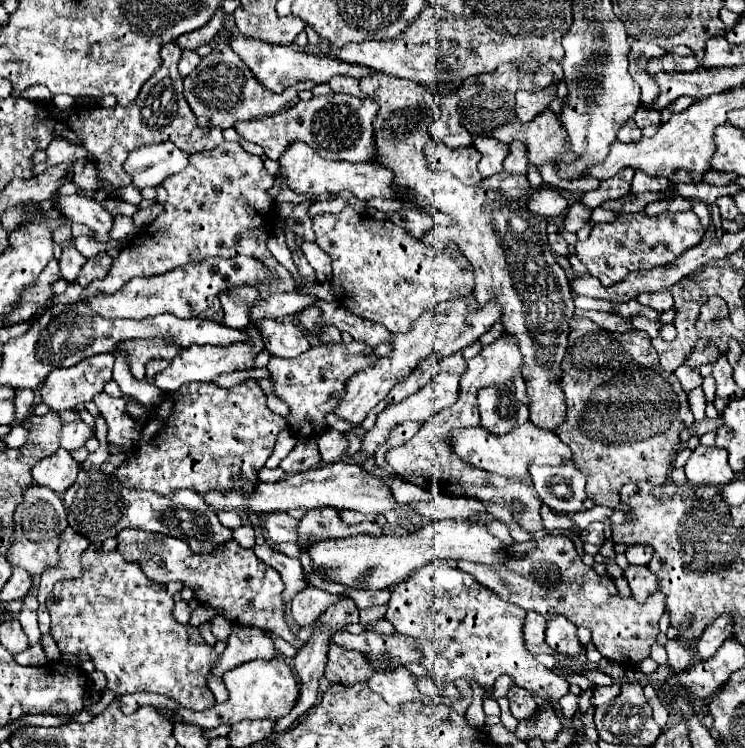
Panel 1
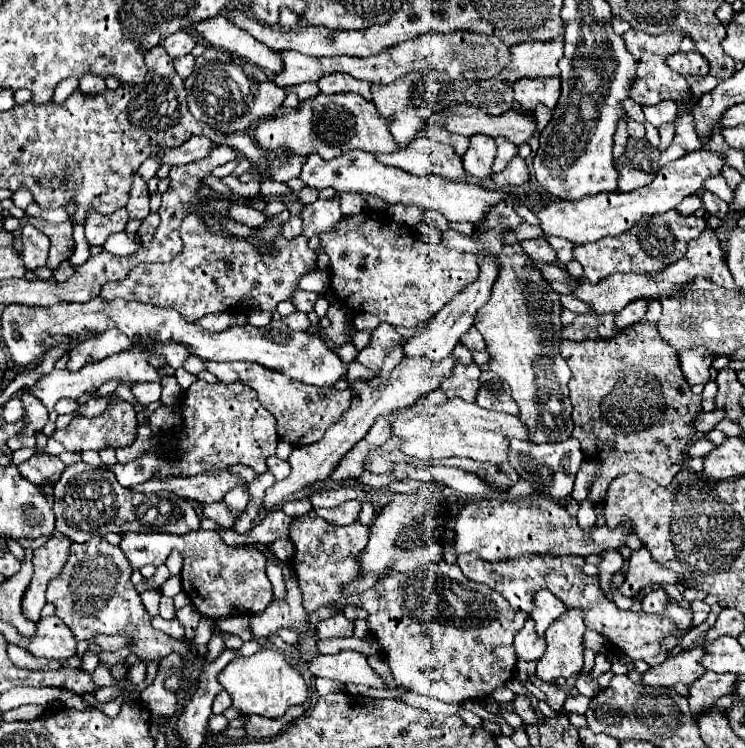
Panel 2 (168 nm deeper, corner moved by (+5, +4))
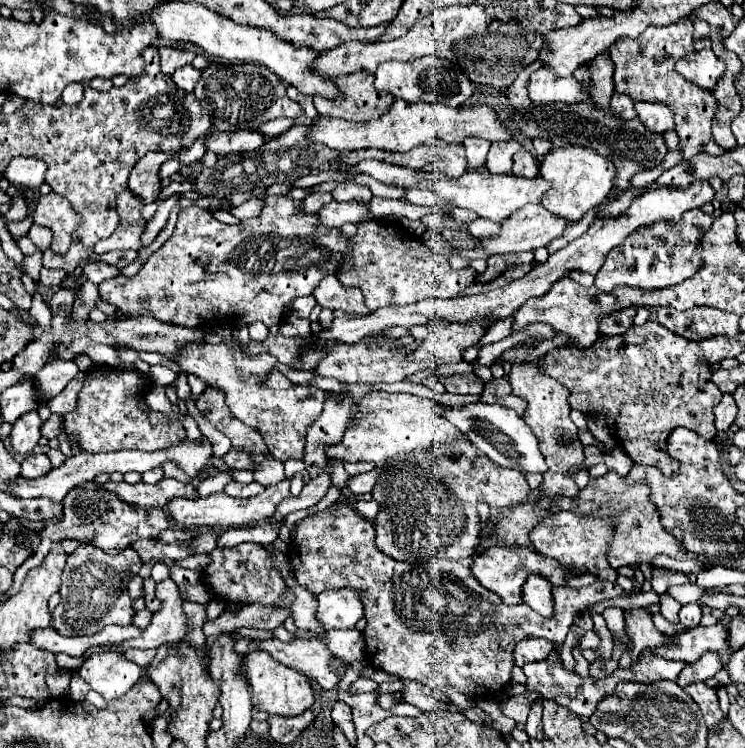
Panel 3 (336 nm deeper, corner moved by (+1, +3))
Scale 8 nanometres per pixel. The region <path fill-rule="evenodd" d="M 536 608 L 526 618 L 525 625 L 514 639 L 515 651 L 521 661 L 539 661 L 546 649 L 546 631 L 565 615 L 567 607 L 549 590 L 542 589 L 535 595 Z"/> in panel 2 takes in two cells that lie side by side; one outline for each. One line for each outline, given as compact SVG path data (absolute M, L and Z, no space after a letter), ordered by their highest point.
M546 589L537 592L535 605L534 612L530 614L534 619L534 628L539 636L545 637L546 631L561 618L561 615L565 615L568 608Z
M528 615L522 630L515 635L514 647L521 661L539 661L542 658L546 649L545 637L539 636L535 631L531 615Z

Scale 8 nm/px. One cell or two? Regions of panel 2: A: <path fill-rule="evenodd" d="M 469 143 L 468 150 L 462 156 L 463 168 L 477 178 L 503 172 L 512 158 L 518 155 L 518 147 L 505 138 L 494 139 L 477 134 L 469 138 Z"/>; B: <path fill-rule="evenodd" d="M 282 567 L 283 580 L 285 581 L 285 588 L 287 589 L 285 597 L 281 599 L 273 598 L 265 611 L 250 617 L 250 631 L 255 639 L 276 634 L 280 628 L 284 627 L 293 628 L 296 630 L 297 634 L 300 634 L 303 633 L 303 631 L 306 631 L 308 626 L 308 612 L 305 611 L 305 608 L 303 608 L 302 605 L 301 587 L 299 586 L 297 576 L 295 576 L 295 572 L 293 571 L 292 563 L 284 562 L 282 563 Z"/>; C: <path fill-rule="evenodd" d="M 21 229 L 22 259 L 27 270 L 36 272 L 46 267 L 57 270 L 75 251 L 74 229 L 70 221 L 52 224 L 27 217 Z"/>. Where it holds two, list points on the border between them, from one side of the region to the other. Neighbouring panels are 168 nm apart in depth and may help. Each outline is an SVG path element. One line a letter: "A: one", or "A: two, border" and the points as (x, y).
A: two, border (495, 139), (496, 154), (491, 166), (493, 172)
B: one
C: two, border (26, 220), (37, 227), (48, 238), (47, 266)

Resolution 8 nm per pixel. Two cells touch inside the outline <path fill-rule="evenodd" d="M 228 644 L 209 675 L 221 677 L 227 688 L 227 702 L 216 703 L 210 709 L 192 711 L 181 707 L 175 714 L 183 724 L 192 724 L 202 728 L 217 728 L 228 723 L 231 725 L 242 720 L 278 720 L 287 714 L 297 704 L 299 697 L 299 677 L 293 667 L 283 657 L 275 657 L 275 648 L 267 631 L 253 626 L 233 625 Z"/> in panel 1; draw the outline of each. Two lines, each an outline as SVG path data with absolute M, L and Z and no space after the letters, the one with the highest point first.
M233 625L228 644L209 675L222 677L225 672L254 660L273 660L275 648L267 631L253 626Z
M274 657L273 660L254 660L232 668L221 677L227 688L229 697L227 702L216 703L210 709L192 711L181 707L175 714L183 724L192 724L202 728L217 728L228 723L231 725L242 720L278 720L287 714L297 704L299 697L299 677L295 675L293 667L283 657Z

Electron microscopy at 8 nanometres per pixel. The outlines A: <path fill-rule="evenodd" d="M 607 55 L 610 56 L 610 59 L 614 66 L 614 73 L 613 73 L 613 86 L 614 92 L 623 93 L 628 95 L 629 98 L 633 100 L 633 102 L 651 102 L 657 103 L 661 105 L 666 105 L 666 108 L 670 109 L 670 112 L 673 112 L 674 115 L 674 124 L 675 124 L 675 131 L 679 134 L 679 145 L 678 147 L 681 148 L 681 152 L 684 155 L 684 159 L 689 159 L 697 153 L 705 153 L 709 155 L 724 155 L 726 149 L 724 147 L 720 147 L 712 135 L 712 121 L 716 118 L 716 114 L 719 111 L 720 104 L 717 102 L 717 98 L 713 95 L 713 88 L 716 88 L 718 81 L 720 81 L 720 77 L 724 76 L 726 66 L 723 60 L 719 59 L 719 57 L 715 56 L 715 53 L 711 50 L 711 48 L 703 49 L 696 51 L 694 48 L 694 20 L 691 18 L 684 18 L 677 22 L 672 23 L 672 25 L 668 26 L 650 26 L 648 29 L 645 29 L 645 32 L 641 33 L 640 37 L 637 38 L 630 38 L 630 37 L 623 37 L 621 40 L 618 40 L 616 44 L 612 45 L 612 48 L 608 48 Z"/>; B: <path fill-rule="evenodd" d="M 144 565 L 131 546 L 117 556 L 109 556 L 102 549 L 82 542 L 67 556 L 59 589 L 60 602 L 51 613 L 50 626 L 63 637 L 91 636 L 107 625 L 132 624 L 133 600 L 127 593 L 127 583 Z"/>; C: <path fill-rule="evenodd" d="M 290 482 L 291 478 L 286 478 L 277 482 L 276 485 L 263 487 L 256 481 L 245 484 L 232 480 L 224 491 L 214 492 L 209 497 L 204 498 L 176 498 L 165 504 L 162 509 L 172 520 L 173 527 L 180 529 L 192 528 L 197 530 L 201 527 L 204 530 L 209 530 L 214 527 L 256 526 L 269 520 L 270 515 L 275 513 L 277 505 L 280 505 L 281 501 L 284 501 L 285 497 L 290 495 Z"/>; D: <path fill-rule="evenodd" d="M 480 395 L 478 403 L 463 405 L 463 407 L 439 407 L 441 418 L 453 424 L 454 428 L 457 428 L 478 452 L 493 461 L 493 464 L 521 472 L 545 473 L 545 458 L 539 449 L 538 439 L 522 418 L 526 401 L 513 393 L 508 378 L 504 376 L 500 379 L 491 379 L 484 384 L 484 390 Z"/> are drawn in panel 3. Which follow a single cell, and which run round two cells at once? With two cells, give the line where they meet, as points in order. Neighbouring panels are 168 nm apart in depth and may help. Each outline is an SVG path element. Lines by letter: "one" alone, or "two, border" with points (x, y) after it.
A: two, border (695, 51), (693, 50), (682, 57), (675, 64), (675, 68), (689, 80), (711, 90)
B: one
C: two, border (266, 487), (259, 494), (251, 498), (232, 496), (224, 489)
D: two, border (480, 402), (496, 403), (513, 408), (521, 416)

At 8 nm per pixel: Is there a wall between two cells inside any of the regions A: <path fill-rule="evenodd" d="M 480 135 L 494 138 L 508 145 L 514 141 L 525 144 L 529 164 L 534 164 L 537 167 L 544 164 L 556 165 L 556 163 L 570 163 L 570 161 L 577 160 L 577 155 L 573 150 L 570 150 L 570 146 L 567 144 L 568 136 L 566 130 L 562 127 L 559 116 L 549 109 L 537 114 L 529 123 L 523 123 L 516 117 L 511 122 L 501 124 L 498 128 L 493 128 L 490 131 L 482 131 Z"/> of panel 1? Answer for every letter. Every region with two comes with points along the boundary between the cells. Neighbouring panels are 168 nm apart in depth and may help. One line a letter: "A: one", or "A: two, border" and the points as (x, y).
A: one

